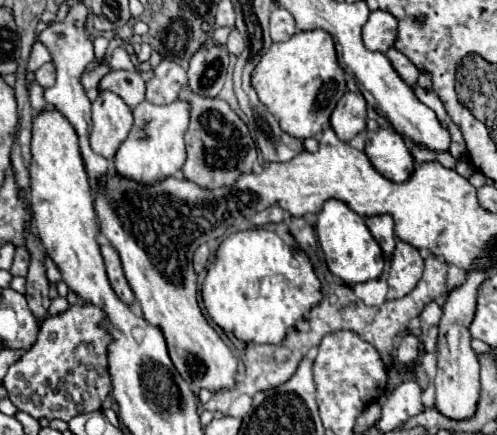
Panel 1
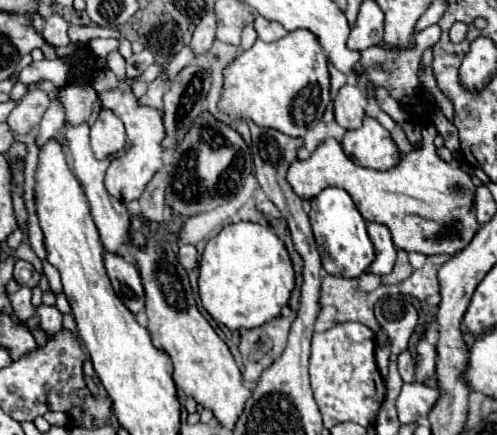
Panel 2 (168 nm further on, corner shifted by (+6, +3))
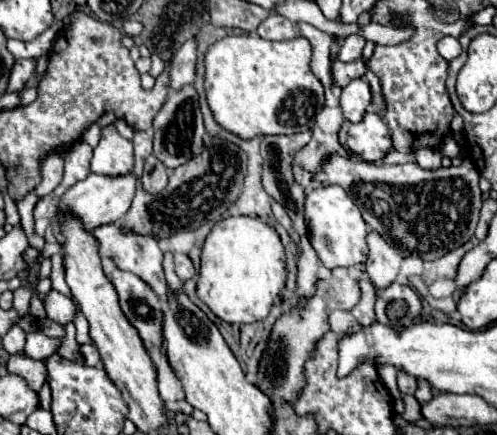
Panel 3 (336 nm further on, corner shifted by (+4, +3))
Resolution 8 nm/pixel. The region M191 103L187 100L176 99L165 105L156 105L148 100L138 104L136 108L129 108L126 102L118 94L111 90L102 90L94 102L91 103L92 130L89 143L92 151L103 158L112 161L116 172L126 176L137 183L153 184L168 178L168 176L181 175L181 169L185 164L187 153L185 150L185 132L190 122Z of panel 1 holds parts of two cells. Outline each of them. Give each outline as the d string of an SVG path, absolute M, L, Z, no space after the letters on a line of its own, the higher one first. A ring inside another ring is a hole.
M102 90L91 103L91 119L89 143L92 151L110 161L114 160L120 144L132 129L131 108L118 94Z
M176 99L170 104L156 105L144 100L131 109L131 112L132 129L126 140L120 144L111 162L116 172L142 184L153 184L168 176L181 175L187 157L185 132L190 122L191 103Z

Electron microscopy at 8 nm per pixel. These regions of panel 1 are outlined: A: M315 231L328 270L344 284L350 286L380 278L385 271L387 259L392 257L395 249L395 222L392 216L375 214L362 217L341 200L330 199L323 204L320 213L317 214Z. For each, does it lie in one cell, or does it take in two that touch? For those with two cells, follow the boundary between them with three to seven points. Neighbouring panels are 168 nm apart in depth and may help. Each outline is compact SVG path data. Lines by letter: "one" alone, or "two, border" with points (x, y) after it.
A: two, border (364, 217), (363, 220), (367, 228), (386, 259)

